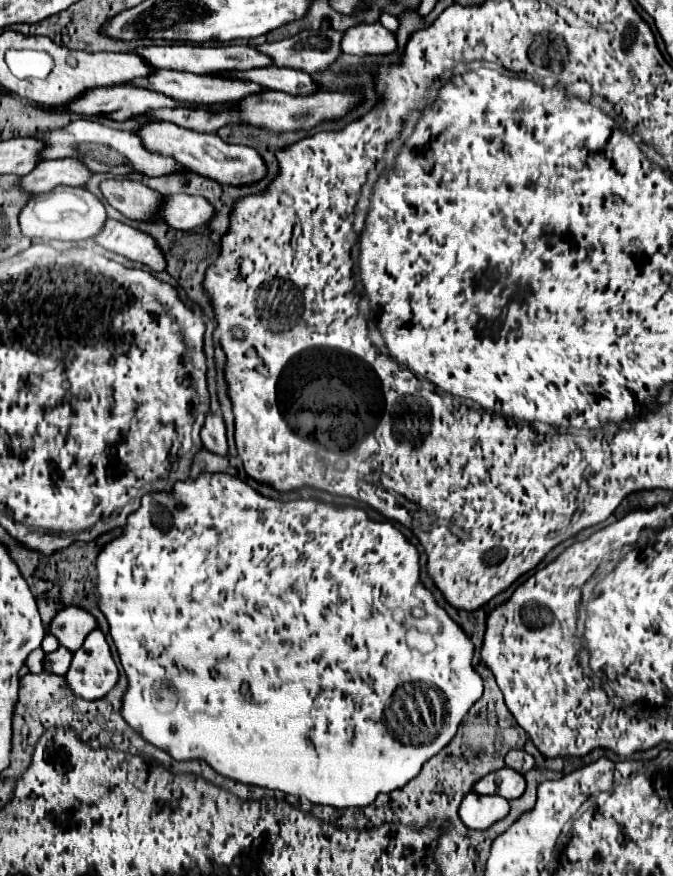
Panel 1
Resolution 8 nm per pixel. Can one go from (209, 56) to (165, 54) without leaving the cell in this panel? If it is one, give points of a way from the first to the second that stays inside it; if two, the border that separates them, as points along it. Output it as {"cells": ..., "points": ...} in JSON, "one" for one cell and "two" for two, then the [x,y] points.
{"cells":"one","points":[[187,60]]}

